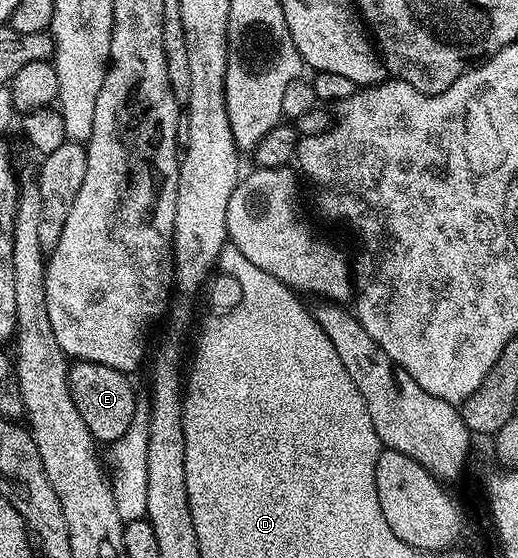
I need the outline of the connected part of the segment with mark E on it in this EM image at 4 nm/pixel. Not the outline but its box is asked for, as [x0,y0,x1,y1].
[67,361,137,443]

